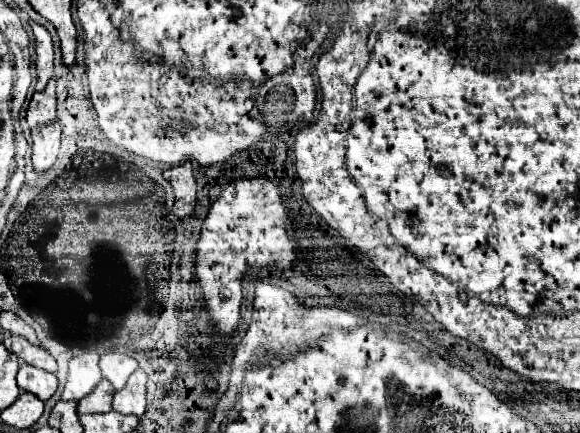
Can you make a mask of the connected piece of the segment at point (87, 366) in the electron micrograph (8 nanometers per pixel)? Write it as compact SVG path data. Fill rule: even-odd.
M85 352L85 354L71 358L69 378L61 394L61 400L75 400L75 402L81 400L97 386L99 380L101 380L101 370L99 370L97 352Z

